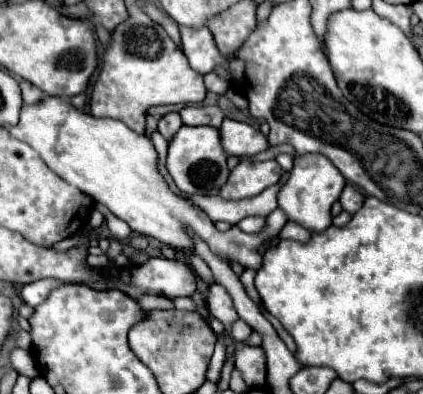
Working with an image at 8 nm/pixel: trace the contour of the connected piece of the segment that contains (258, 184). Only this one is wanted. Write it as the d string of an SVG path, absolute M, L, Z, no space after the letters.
M240 160L238 166L232 170L226 186L220 190L220 196L224 200L242 200L252 198L266 190L268 186L274 186L282 180L284 170L274 162L252 162L252 160Z

